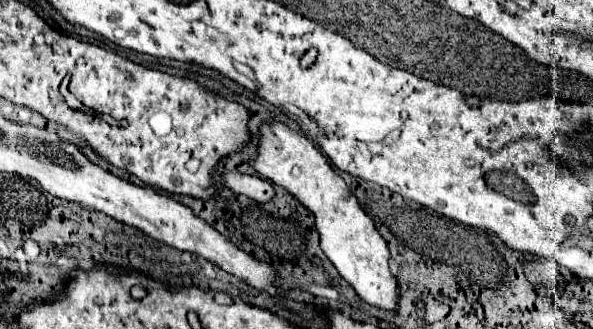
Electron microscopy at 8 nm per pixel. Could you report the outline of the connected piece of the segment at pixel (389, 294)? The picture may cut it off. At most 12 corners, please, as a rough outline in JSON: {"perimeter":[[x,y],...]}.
{"perimeter":[[259,127],[251,169],[313,213],[361,301],[397,311],[371,217],[307,135]]}

